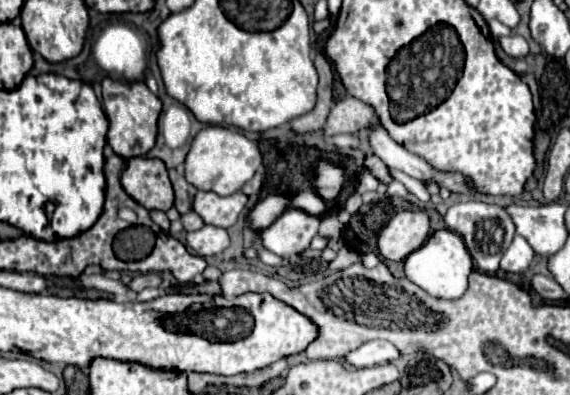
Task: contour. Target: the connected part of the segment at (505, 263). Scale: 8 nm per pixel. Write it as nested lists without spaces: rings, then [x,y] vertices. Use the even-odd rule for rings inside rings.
[[[515,236],[511,246],[507,248],[507,252],[501,258],[501,268],[505,272],[525,272],[529,268],[529,264],[533,262],[535,252],[531,250],[529,242],[523,236]]]

